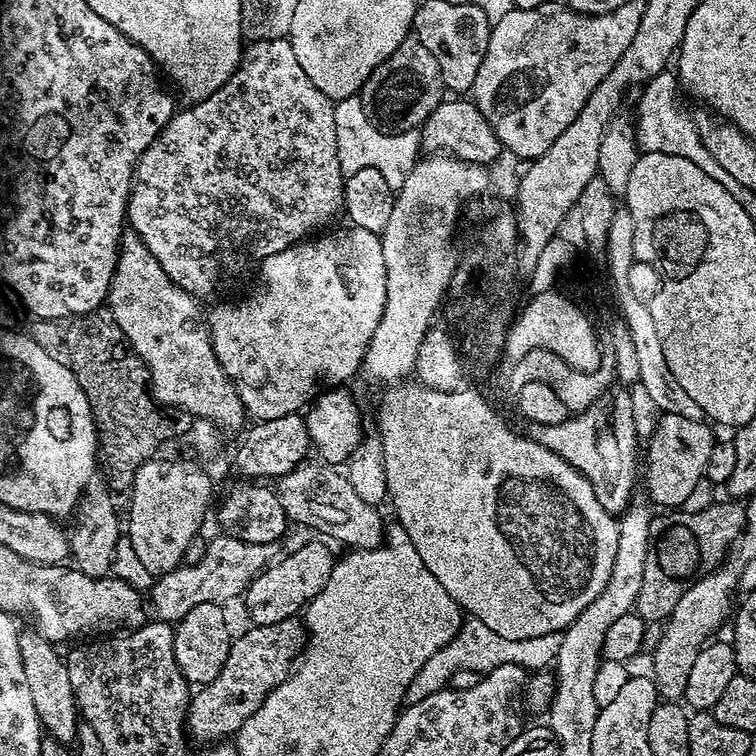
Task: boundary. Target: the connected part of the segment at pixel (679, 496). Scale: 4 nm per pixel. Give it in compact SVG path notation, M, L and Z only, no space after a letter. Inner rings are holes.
M668 410L659 418L653 436L647 441L648 469L643 469L642 480L648 483L647 499L653 505L661 504L661 509L679 509L700 480L705 479L704 467L710 458L714 443L709 425L704 420L691 420Z

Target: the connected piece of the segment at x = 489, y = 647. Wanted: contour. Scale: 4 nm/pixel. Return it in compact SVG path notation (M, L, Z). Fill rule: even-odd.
M465 611L455 635L448 641L448 652L444 652L444 660L440 660L440 664L448 664L448 668L452 668L449 680L449 685L452 686L456 686L461 680L481 680L485 672L492 672L498 666L513 664L525 670L544 670L555 665L563 636L563 632L555 632L521 640L502 638L502 634L494 634L494 630L490 630L490 626L486 626L486 622L482 622L476 612Z

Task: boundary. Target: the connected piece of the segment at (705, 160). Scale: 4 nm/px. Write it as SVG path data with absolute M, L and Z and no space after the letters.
M670 70L659 72L654 79L645 83L638 106L638 118L635 117L634 120L639 149L644 152L660 152L690 158L690 162L694 162L700 170L706 171L706 174L710 174L716 181L733 189L735 180L722 169L722 166L718 165L710 150L706 149L697 132L695 119L690 114L689 116L684 114L681 106L678 105L679 86L677 75Z

